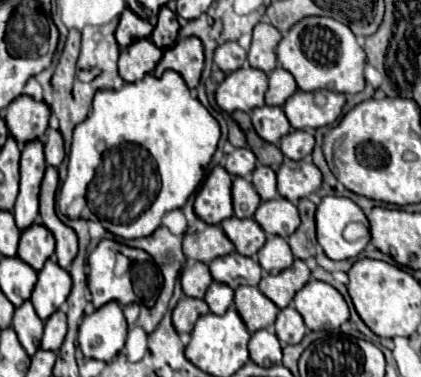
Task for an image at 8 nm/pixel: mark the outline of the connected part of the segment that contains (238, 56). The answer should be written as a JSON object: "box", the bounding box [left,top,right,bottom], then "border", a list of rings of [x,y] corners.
{"box":[214,42,246,74],"border":[[[224,42],[222,46],[216,48],[214,62],[224,74],[230,74],[246,62],[246,52],[240,48],[238,42]]]}

